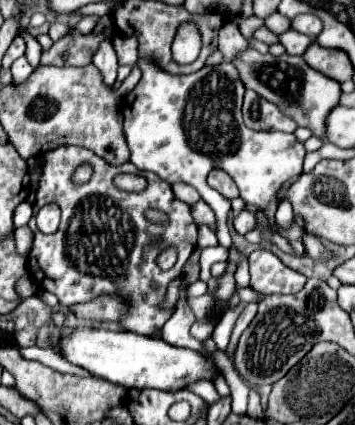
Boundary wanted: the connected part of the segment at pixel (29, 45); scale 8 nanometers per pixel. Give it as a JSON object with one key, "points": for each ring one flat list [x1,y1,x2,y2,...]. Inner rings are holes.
{"points":[[20,29,18,31,24,39,26,39,26,52,25,56,32,67,37,67,40,64,40,58,42,55,42,47,40,47,40,43,36,41,36,39,32,39,32,35,26,35,26,31,24,29]]}

